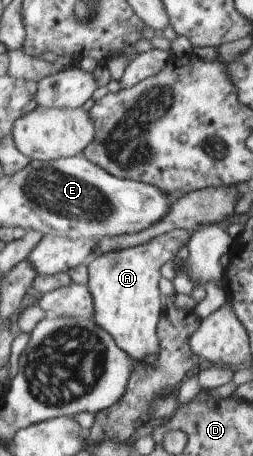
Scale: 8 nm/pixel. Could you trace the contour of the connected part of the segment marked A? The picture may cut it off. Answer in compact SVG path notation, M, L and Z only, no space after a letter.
M175 229L159 234L145 244L126 249L113 250L99 256L93 256L88 262L88 285L94 296L93 319L105 332L109 332L114 340L135 362L145 360L151 354L159 352L158 323L161 322L161 294L159 294L159 270L171 260L181 246L188 246L189 234L185 229Z

